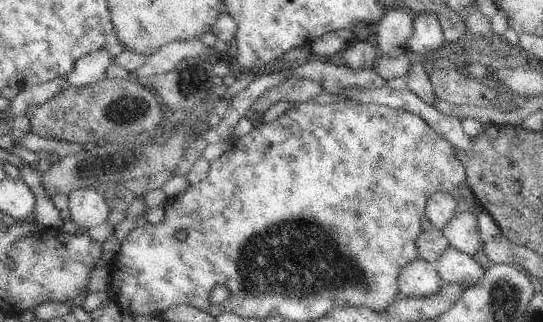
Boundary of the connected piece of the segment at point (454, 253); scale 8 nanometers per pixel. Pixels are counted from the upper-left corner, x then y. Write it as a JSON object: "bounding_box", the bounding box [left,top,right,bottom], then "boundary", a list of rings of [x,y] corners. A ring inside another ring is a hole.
{"bounding_box":[436,244,485,285],"boundary":[[[449,244],[436,261],[436,271],[444,283],[475,285],[484,276],[485,268],[470,255]]]}

